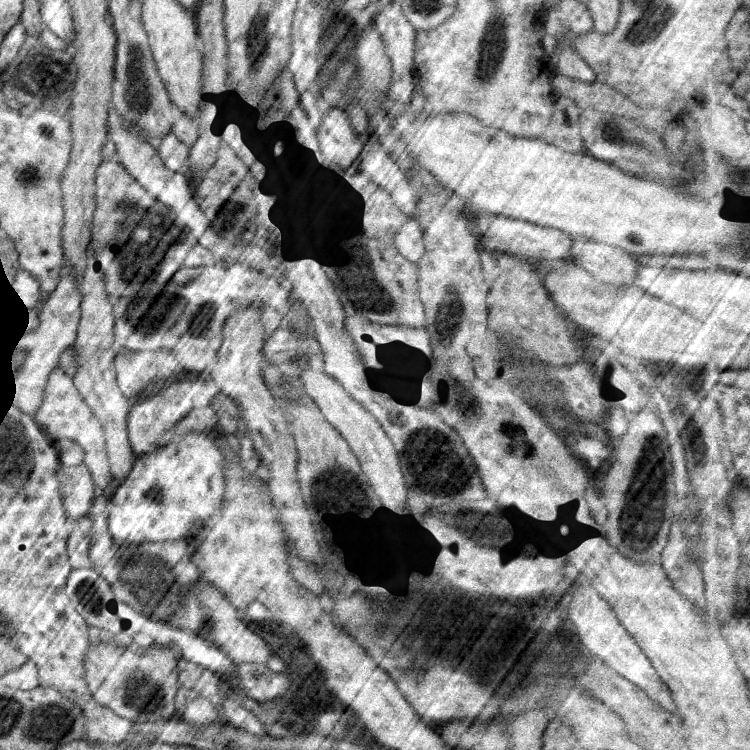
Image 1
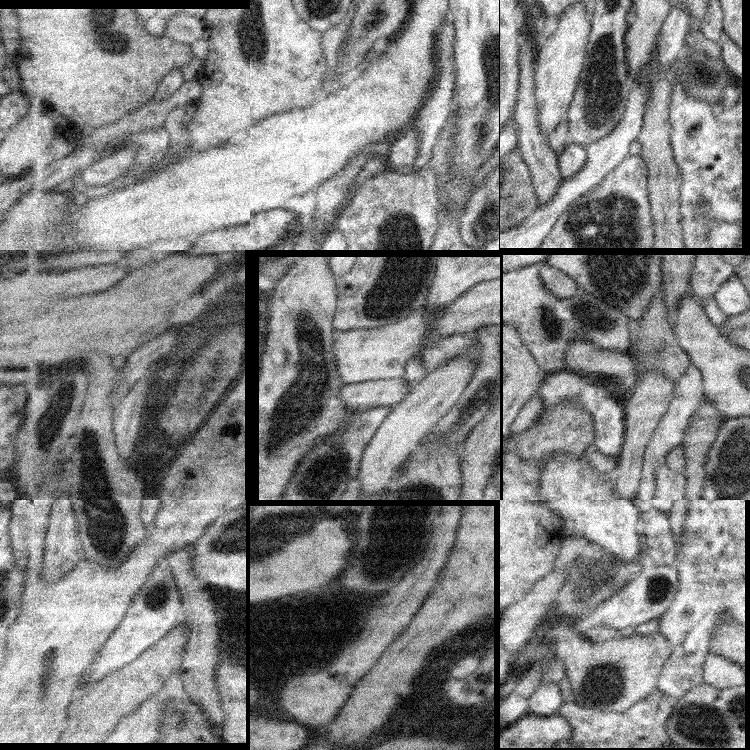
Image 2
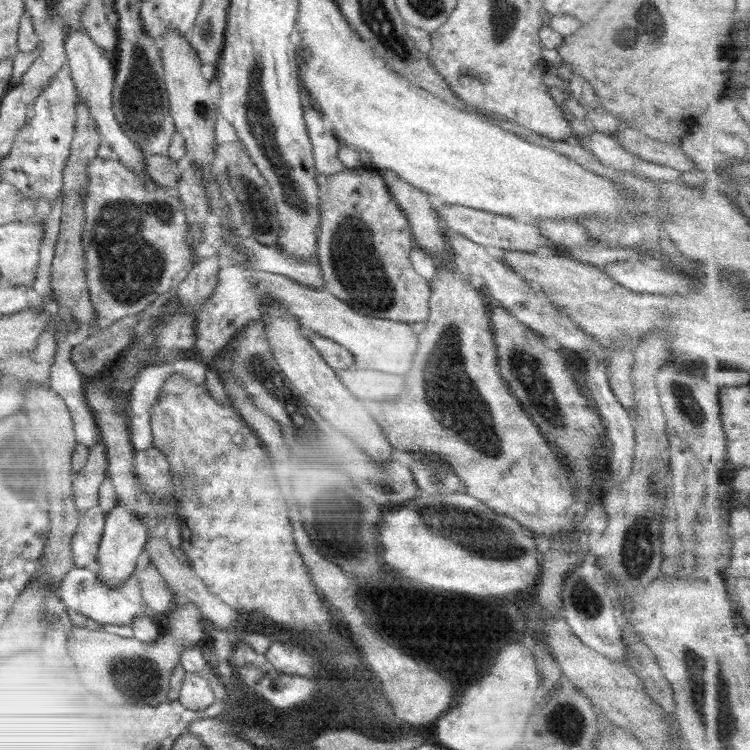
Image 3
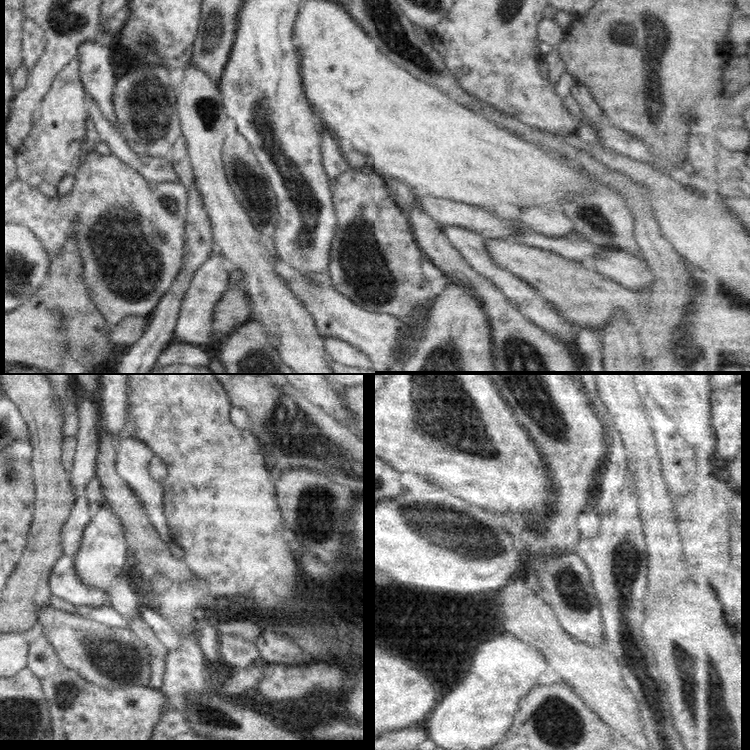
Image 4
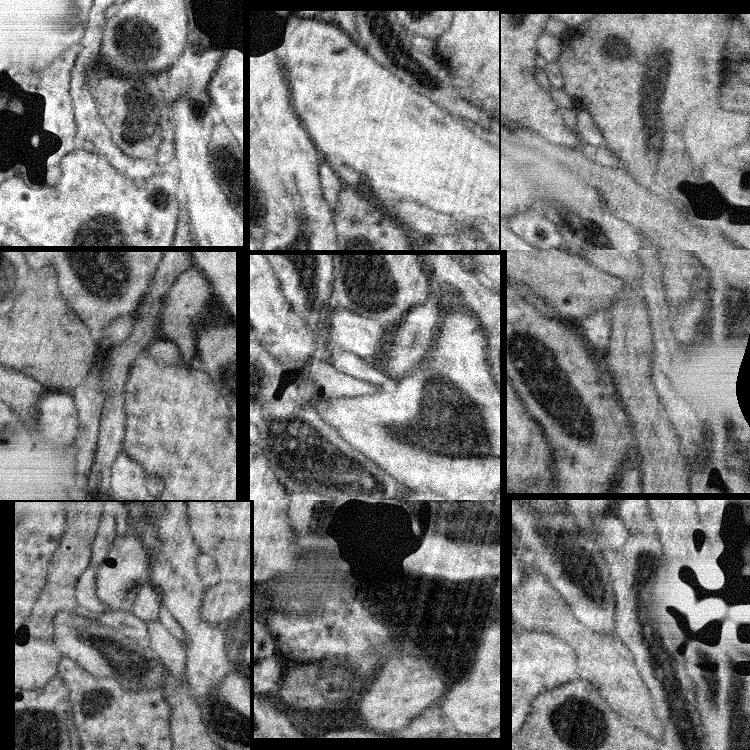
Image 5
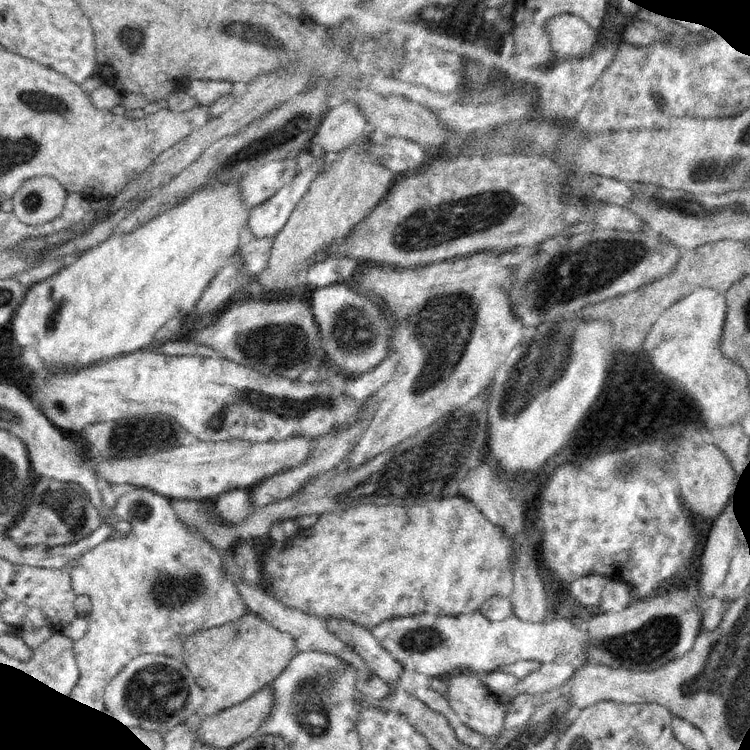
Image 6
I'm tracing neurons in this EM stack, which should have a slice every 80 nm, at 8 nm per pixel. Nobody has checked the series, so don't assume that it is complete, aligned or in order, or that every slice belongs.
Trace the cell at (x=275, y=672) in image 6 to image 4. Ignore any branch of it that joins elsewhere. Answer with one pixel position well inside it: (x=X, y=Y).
(x=62, y=317)

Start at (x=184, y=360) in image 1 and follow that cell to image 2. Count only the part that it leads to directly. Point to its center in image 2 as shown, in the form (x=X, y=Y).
(x=546, y=325)

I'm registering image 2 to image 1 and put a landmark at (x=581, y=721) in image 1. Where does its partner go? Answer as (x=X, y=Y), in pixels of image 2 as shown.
(x=164, y=714)

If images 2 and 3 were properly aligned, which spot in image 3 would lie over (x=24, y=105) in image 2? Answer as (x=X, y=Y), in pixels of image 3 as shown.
(x=724, y=97)

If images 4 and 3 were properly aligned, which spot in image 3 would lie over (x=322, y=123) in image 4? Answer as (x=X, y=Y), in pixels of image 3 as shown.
(x=317, y=126)

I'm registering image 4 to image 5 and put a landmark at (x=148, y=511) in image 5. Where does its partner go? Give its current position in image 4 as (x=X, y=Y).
(x=122, y=499)

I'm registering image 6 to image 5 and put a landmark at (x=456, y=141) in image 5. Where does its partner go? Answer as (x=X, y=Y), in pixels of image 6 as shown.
(x=173, y=216)

